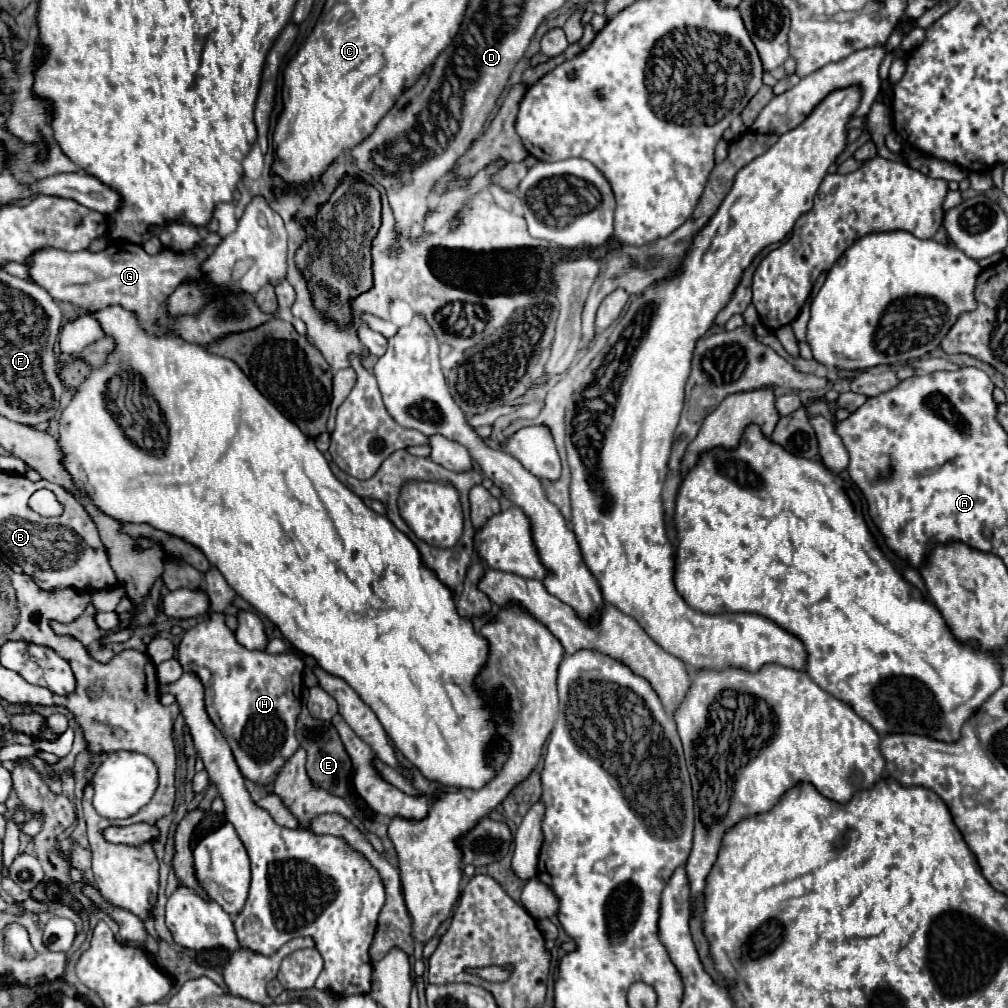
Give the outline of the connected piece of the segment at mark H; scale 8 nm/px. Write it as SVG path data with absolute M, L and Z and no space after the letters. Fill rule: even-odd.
M212 613L210 617L206 617L196 627L184 633L178 645L178 661L184 671L194 673L202 681L206 689L206 697L204 697L206 713L226 737L242 775L260 787L274 783L286 759L292 757L300 747L296 739L296 721L302 709L304 657L294 649L280 655L270 655L264 651L248 651L234 639L234 633L224 623L224 615Z

